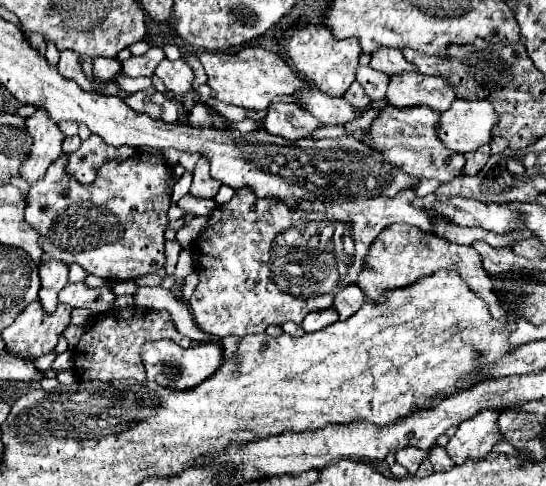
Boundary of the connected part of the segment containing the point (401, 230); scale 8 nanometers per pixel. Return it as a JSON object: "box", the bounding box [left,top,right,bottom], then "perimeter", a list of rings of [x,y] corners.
{"box":[359,225,505,321],"perimeter":[[[391,225],[387,227],[371,245],[367,265],[373,271],[361,273],[359,287],[365,291],[367,297],[373,301],[385,301],[385,291],[413,285],[419,277],[427,275],[427,269],[451,269],[461,275],[463,281],[489,305],[491,317],[497,317],[497,321],[505,321],[505,309],[501,309],[497,297],[499,297],[499,283],[489,277],[481,265],[481,255],[471,245],[455,245],[447,239],[441,239],[437,235],[425,233],[411,225]]]}

